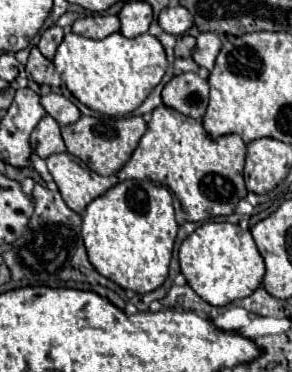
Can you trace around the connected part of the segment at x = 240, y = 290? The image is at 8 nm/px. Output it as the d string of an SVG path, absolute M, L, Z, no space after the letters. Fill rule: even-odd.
M231 222L201 224L183 240L179 248L179 264L187 284L213 306L227 306L233 300L249 296L261 286L265 274L265 264L251 238L251 232Z

